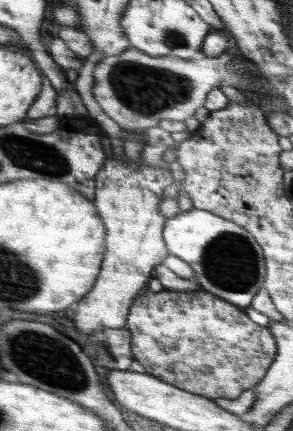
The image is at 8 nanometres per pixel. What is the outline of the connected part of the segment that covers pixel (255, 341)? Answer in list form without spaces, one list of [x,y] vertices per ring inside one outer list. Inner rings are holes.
[[[150,289],[139,296],[131,306],[130,317],[127,318],[127,327],[131,332],[131,351],[135,360],[139,361],[149,375],[159,375],[167,383],[182,388],[183,391],[195,395],[207,396],[208,399],[241,397],[247,390],[257,386],[267,375],[275,357],[275,340],[272,331],[267,326],[253,323],[243,309],[231,305],[227,300],[211,295],[203,289],[197,293],[189,291],[163,290],[153,293]],[[209,385],[217,389],[207,391]]]

